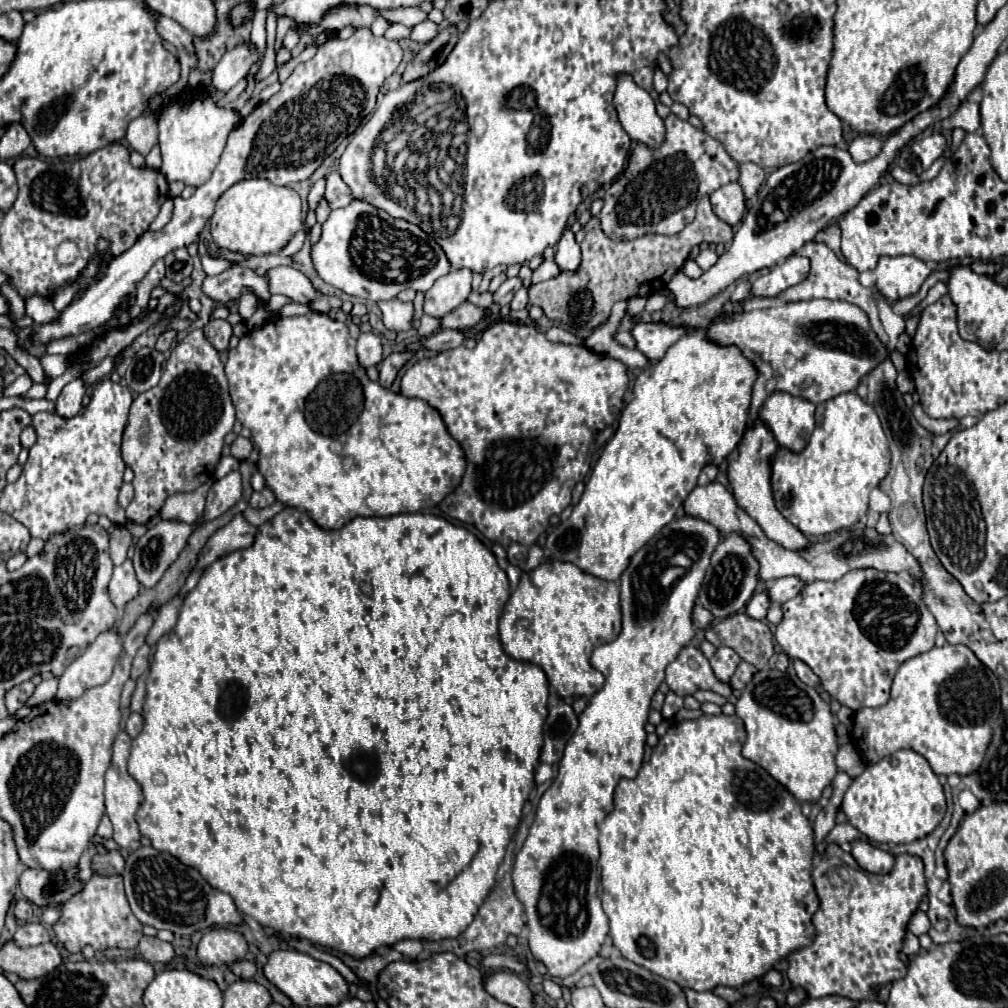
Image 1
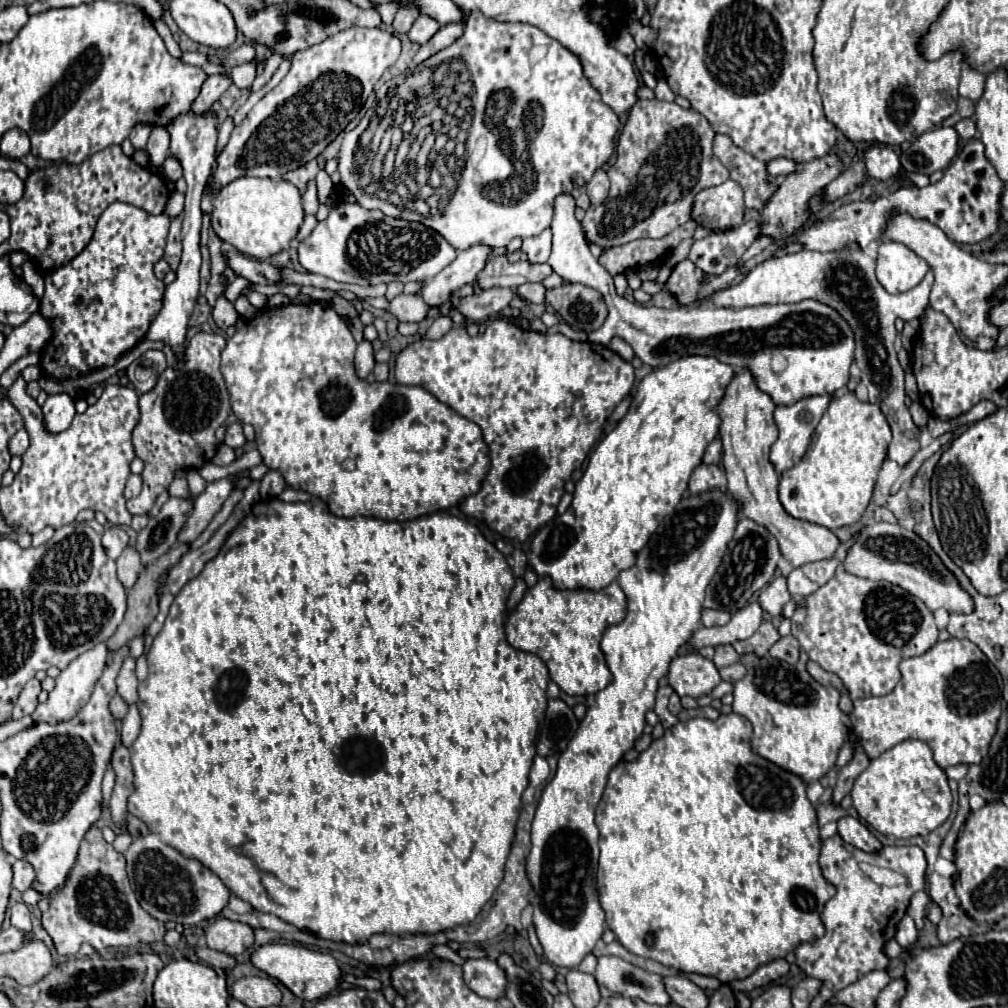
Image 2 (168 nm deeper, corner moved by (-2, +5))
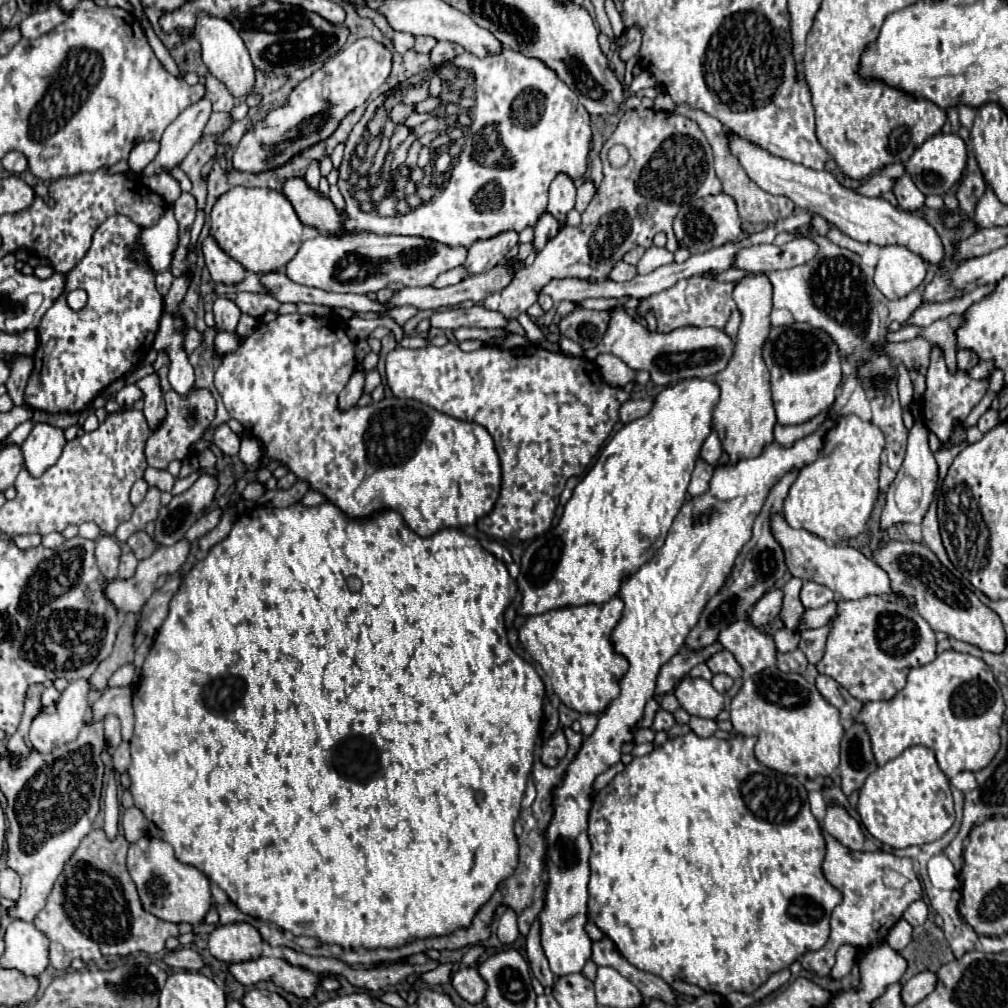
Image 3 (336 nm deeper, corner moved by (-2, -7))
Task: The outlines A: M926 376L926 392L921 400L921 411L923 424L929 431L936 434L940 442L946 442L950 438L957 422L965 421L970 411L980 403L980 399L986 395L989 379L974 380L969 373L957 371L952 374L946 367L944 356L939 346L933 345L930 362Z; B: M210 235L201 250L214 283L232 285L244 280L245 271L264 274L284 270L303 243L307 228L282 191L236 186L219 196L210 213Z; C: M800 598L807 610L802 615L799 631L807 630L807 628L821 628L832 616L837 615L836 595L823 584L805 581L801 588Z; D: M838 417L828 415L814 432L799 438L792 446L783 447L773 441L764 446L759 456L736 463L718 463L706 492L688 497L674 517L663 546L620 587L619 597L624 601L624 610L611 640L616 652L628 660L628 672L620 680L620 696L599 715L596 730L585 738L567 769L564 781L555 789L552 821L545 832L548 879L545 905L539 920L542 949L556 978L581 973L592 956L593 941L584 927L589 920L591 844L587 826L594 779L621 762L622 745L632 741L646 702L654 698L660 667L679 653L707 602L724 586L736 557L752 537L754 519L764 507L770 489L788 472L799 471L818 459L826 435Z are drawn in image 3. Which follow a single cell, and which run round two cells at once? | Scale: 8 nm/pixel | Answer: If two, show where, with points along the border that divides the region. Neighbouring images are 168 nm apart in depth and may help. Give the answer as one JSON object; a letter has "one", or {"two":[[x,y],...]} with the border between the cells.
{"A":"one","B":{"two":[[210,234],[227,253],[245,270]]},"C":{"two":[[835,598],[819,607],[807,609]]},"D":"one"}

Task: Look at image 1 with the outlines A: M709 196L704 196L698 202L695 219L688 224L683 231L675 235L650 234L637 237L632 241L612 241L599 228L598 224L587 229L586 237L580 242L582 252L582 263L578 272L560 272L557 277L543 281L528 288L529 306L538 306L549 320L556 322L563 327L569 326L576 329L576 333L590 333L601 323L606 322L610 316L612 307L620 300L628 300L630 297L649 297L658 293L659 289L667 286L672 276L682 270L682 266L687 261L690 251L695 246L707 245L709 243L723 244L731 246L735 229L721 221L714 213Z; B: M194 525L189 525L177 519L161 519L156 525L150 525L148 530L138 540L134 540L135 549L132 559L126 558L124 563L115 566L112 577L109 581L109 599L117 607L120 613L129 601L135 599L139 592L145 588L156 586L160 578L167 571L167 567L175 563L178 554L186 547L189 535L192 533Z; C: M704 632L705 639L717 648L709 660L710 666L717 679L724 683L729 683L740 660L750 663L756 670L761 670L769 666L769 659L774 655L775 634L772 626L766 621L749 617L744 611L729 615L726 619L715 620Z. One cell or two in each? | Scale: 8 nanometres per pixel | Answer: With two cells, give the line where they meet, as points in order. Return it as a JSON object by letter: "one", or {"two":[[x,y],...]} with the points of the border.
{"A":"one","B":{"two":[[131,559],[135,577],[142,588]]},"C":{"two":[[717,648],[719,646],[729,646],[740,659]]}}

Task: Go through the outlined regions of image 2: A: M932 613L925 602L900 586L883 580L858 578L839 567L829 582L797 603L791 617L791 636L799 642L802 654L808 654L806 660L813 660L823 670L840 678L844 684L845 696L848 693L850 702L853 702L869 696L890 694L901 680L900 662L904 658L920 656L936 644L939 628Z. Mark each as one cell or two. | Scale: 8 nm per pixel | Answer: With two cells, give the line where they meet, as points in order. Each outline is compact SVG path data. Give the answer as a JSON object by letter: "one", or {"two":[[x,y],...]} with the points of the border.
{"A":"one"}

